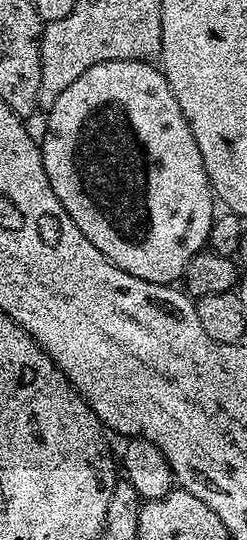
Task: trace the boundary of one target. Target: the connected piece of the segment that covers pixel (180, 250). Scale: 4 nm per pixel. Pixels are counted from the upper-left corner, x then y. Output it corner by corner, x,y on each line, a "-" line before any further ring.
145,60
100,62
87,68
87,72
83,72
83,76
79,76
79,80
75,80
75,84
71,84
71,88
67,88
67,92
63,92
59,100
48,107
47,114
49,123
45,126
45,139
42,137
39,142
43,168
47,172
50,188
55,196
59,196
59,204
63,204
67,216
71,216
79,232
83,232
83,236
87,236
87,240
91,240
91,244
95,244
95,248
111,260
111,264
123,268
123,272
131,272
131,276
148,282
176,283
184,275
191,259
206,249
215,217
215,195
209,186
207,168
203,168
203,156
199,156
199,144
195,144
195,136
191,136
183,108
179,108
179,100
175,100
175,92
171,92
164,73

